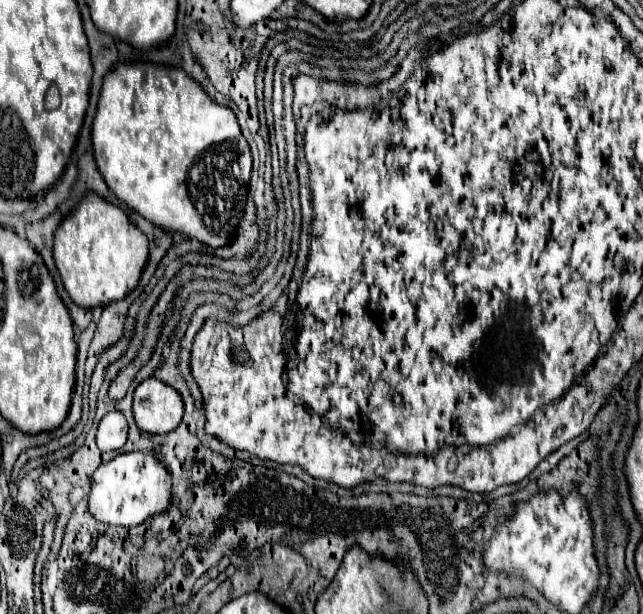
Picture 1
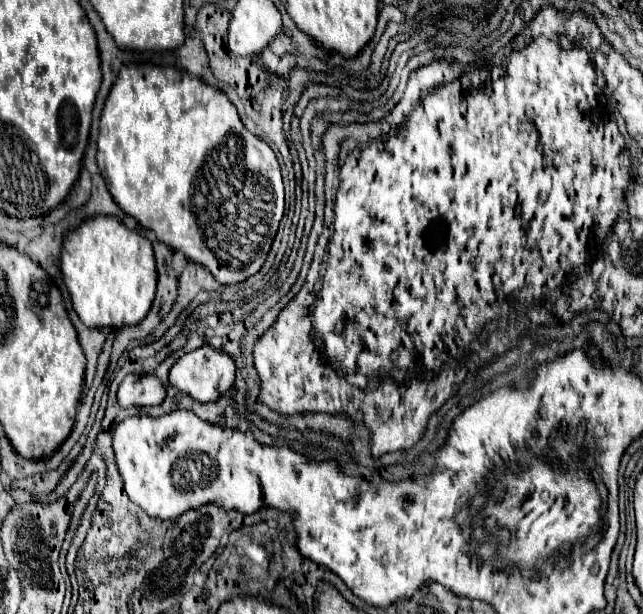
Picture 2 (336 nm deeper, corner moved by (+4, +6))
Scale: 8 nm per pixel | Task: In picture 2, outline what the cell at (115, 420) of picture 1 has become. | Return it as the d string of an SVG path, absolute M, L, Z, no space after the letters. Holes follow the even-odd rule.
M128 374L120 388L118 388L118 404L122 408L136 408L136 406L156 406L164 400L166 386L152 378L152 376L136 376Z

